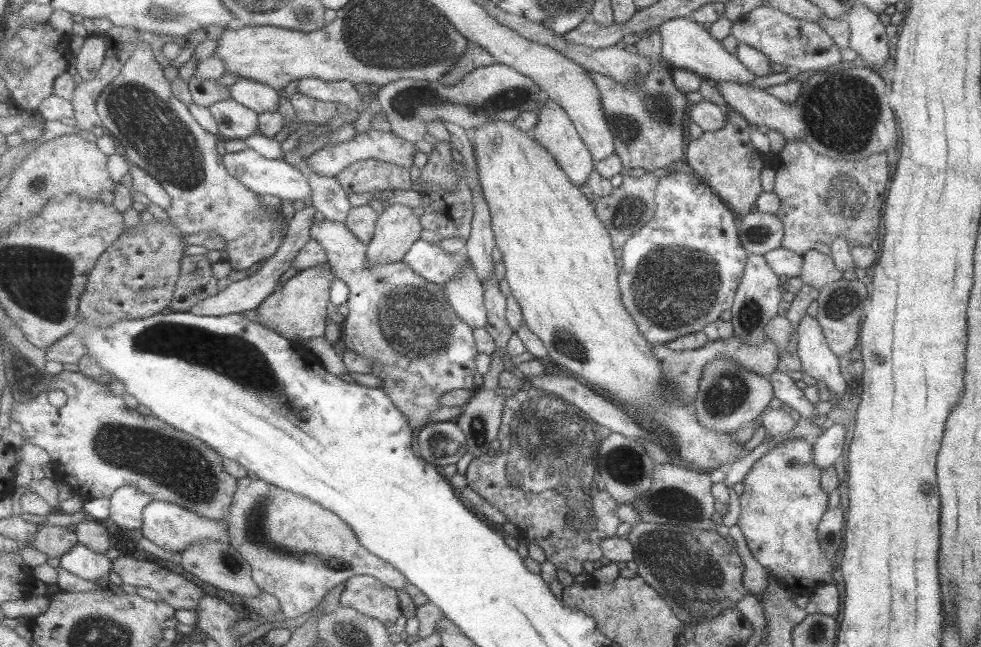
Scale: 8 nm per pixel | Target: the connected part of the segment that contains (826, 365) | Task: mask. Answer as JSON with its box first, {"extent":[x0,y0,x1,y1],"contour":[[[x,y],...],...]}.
{"extent":[794,313,847,401],"contour":[[[806,313],[795,328],[794,337],[798,339],[797,352],[802,362],[802,372],[815,378],[818,383],[824,382],[834,399],[838,401],[846,399],[847,383],[841,374],[841,362],[832,353],[818,319]]]}

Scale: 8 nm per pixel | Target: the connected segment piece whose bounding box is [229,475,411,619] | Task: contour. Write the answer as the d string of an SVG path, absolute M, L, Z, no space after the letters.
M248 475L239 479L239 490L229 520L231 543L252 563L253 577L263 590L275 594L281 600L283 613L289 619L300 618L312 612L323 604L331 590L358 575L375 576L398 590L406 591L411 583L404 571L364 546L356 530L340 515L334 514L312 498L306 498L292 490L284 490L260 476Z

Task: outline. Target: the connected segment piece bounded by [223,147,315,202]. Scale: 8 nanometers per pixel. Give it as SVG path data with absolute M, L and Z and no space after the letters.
M250 147L239 152L226 153L223 157L228 171L262 196L274 194L283 200L292 200L294 202L295 200L304 201L310 196L312 198L315 194L311 179L307 177L307 174L287 162L286 159L273 160L266 158L266 156Z

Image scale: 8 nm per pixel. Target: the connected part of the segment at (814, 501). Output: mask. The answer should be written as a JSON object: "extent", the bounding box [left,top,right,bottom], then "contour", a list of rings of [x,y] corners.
{"extent":[735,438,835,594],"contour":[[[807,438],[785,441],[770,449],[768,454],[751,466],[743,480],[745,488],[740,496],[741,515],[735,520],[754,558],[770,573],[784,579],[795,594],[810,594],[820,585],[835,583],[832,577],[835,562],[826,558],[817,535],[817,526],[822,515],[829,509],[829,495],[821,486],[822,470],[813,461],[812,442],[813,440]]]}

